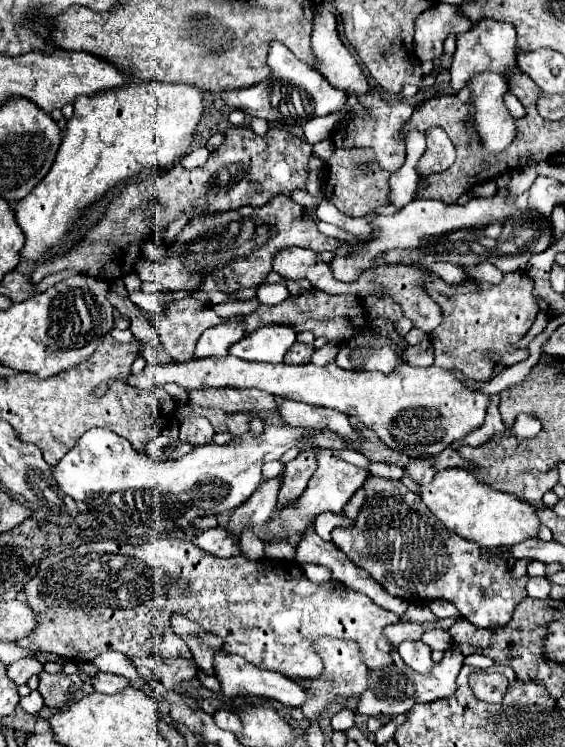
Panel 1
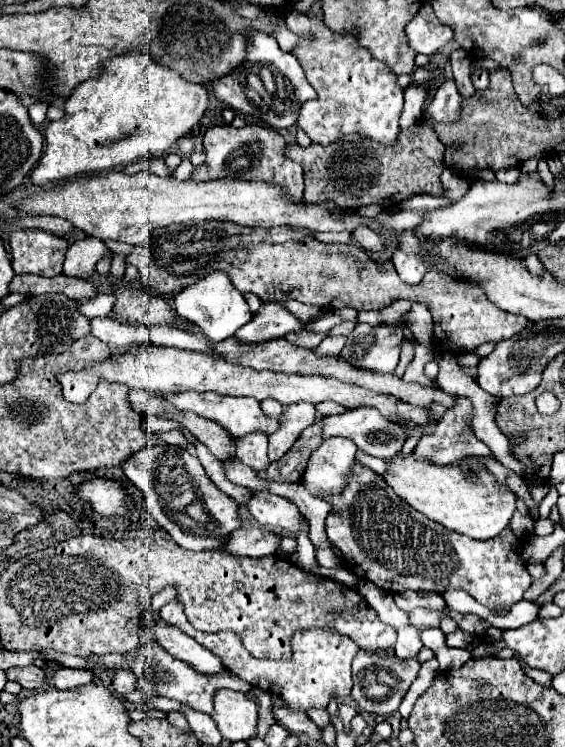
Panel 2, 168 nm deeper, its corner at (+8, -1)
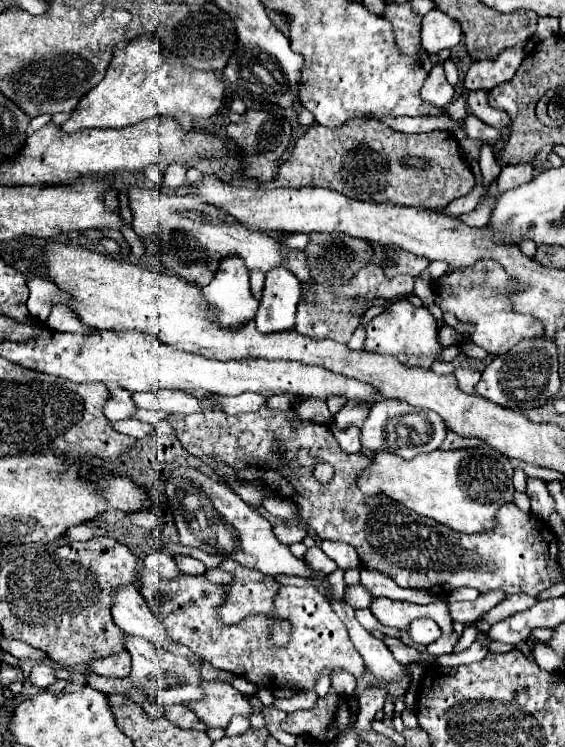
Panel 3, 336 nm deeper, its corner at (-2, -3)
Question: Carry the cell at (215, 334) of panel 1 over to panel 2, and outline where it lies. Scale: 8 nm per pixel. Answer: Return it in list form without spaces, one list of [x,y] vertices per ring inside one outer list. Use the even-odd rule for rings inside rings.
[[[210,273],[210,277],[204,277],[202,281],[190,285],[188,289],[182,289],[176,295],[174,303],[178,315],[196,323],[196,327],[206,337],[210,337],[210,341],[224,341],[232,337],[242,325],[246,325],[252,319],[246,299],[242,297],[242,293],[238,293],[238,289],[234,289],[234,285],[230,285],[226,273]]]

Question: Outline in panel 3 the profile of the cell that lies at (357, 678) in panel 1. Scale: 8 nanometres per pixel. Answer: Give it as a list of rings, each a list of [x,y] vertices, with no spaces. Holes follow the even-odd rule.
[[[142,569],[140,593],[154,617],[164,623],[164,629],[172,641],[186,645],[212,667],[244,677],[258,687],[274,689],[294,683],[302,691],[312,691],[318,675],[330,673],[336,667],[350,671],[356,679],[364,675],[364,661],[352,645],[344,623],[332,611],[328,599],[312,585],[282,585],[276,593],[274,611],[270,615],[246,615],[236,625],[226,625],[216,615],[216,609],[226,601],[226,587],[206,581],[204,575],[180,573],[178,577],[166,581],[156,573]],[[278,621],[288,621],[292,627],[286,647],[276,647],[270,641],[272,625]]]

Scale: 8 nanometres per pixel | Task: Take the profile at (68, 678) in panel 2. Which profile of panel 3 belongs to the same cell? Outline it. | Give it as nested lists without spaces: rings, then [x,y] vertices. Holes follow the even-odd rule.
[[[36,663],[30,671],[30,683],[36,685],[36,687],[48,687],[50,683],[54,683],[56,677],[54,677],[54,669],[50,665],[44,665],[44,663]]]

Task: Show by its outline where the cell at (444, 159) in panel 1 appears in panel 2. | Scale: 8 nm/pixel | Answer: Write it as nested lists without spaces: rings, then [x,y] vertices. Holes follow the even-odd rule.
[[[416,123],[410,129],[400,131],[394,147],[378,145],[376,141],[370,141],[366,137],[342,137],[342,141],[330,143],[326,147],[316,145],[316,143],[312,143],[310,147],[300,147],[298,143],[290,143],[286,155],[292,161],[300,163],[304,169],[304,181],[306,181],[304,201],[318,203],[318,205],[324,205],[330,201],[338,207],[360,207],[360,205],[370,205],[370,203],[394,205],[412,195],[418,195],[418,193],[442,195],[440,173],[444,171],[444,165],[442,165],[444,149],[446,147],[442,145],[442,141],[434,133],[434,129],[430,129],[426,123]]]

